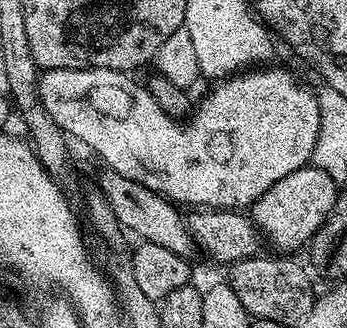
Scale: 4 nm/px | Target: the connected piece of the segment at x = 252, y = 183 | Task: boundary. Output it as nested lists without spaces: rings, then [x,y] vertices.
[[[267,65],[262,69],[247,69],[216,82],[212,86],[215,88],[200,103],[198,100],[194,110],[182,121],[165,109],[161,109],[161,105],[157,105],[157,101],[153,101],[151,92],[147,90],[146,86],[142,82],[134,83],[131,80],[134,78],[130,74],[96,67],[43,71],[39,76],[39,100],[43,102],[43,108],[49,113],[49,117],[53,117],[53,121],[57,121],[57,125],[61,125],[61,129],[66,131],[72,140],[80,139],[85,146],[92,147],[107,162],[104,164],[110,170],[121,173],[121,177],[129,177],[129,181],[137,181],[141,185],[153,189],[176,205],[192,203],[190,206],[195,209],[247,209],[252,203],[256,203],[274,183],[281,181],[281,177],[289,177],[289,173],[308,166],[312,162],[311,154],[317,143],[321,125],[318,94],[314,90],[311,92],[305,84],[299,83],[298,77],[293,72],[286,71],[283,67],[271,66]]]

